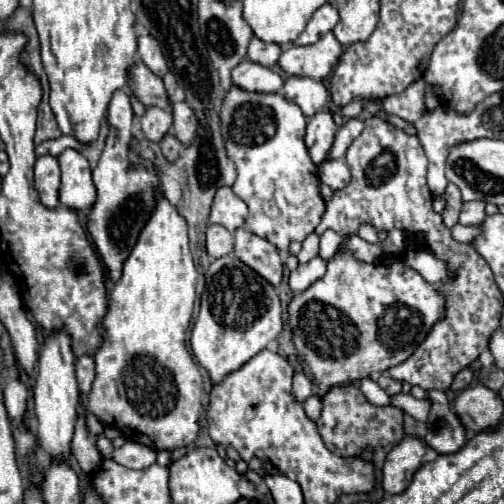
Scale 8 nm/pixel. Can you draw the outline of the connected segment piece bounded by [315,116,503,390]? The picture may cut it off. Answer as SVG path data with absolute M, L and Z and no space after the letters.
M373 116L365 120L363 132L349 146L345 160L351 170L351 182L343 190L337 190L327 202L327 210L315 232L323 234L327 228L331 228L347 238L355 234L363 222L367 222L377 230L399 228L407 236L417 232L425 234L423 248L445 260L457 274L441 288L447 298L447 314L433 326L427 338L405 362L387 368L385 374L395 380L409 382L411 386L421 386L423 390L449 390L455 374L475 362L477 356L487 348L489 336L499 326L503 294L497 288L487 262L471 244L455 242L451 238L451 230L443 226L441 216L433 212L433 198L427 188L427 156L417 136L407 134L381 116Z

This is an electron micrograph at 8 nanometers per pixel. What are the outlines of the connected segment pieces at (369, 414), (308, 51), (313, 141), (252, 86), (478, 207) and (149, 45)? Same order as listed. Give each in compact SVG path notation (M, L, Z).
M353 384L335 386L323 398L323 414L317 422L317 430L323 442L337 454L359 454L365 446L373 448L377 476L381 476L385 454L403 440L403 412L395 406L371 406Z
M333 32L325 34L317 44L311 46L289 46L283 50L279 64L289 76L307 76L321 80L339 62L343 46L337 42Z
M321 110L307 120L305 144L307 144L309 156L315 164L321 164L325 160L327 152L333 146L335 132L337 132L337 124L333 122L333 116L329 110Z
M243 60L233 70L233 84L237 84L243 90L249 92L279 92L283 88L283 78L269 70L267 66L261 66L251 60Z
M465 202L459 224L463 226L479 226L485 220L485 202Z
M149 34L139 36L139 54L153 74L157 74L157 76L167 74L167 62L163 58L161 46L157 44L157 40L153 40L153 36L149 36Z

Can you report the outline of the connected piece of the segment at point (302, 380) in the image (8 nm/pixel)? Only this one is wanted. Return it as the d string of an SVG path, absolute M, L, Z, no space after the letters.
M297 372L293 376L293 390L291 392L293 392L293 398L303 404L313 394L313 382L303 372Z

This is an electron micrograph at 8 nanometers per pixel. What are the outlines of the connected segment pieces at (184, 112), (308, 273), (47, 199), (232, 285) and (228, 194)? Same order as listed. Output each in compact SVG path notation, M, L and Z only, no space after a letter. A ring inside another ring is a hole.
M175 102L173 104L173 130L175 130L173 134L185 146L189 146L197 136L197 118L185 102Z
M313 258L307 264L299 264L291 276L289 276L289 286L293 292L303 292L307 290L315 280L319 280L325 274L327 268L327 260L323 258Z
M45 154L35 162L35 188L39 192L41 204L55 208L59 204L59 162L55 156Z
M233 254L211 262L205 280L199 318L191 330L191 348L211 380L219 382L281 334L283 310L273 286Z
M227 186L219 188L214 196L209 220L213 224L229 228L229 232L235 232L245 224L245 218L247 218L247 204L241 198L237 198L231 188Z

